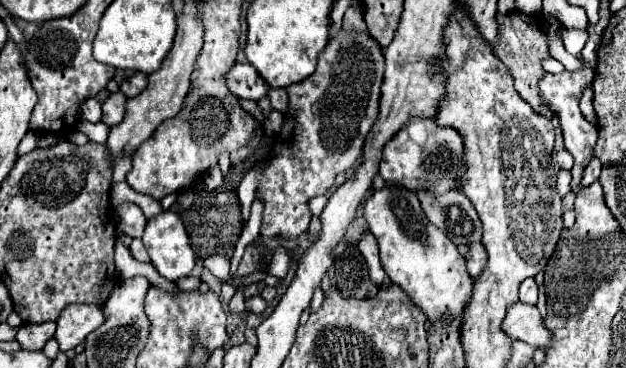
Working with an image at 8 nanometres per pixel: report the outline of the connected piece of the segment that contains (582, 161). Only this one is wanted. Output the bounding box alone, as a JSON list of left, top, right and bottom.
[538,35,600,191]

